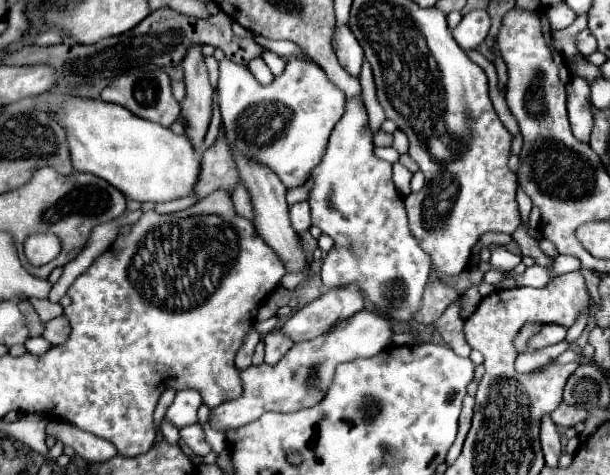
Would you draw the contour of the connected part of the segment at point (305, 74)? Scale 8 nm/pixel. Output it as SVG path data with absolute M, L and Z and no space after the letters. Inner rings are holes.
M255 35L253 40L262 47L289 58L286 69L282 75L274 77L270 85L260 85L254 75L248 71L246 65L238 65L230 59L220 61L220 79L218 79L218 95L220 95L220 113L222 113L222 125L226 135L234 139L234 147L242 151L242 155L250 155L250 159L258 159L258 163L266 163L280 179L282 185L292 189L300 187L308 181L310 173L318 163L322 161L322 155L326 153L326 143L330 137L330 131L344 115L344 93L330 83L326 73L316 63L306 63L296 59L302 51L291 41L271 41L262 36Z

